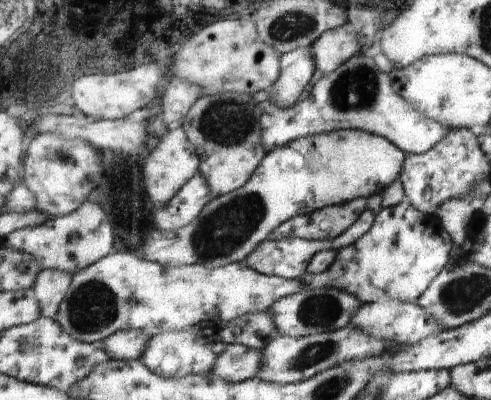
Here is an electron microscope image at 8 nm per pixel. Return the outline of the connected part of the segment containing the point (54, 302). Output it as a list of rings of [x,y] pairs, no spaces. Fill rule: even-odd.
[[[43,269],[37,276],[35,289],[41,305],[41,314],[57,318],[62,301],[70,290],[75,274],[60,269]]]

